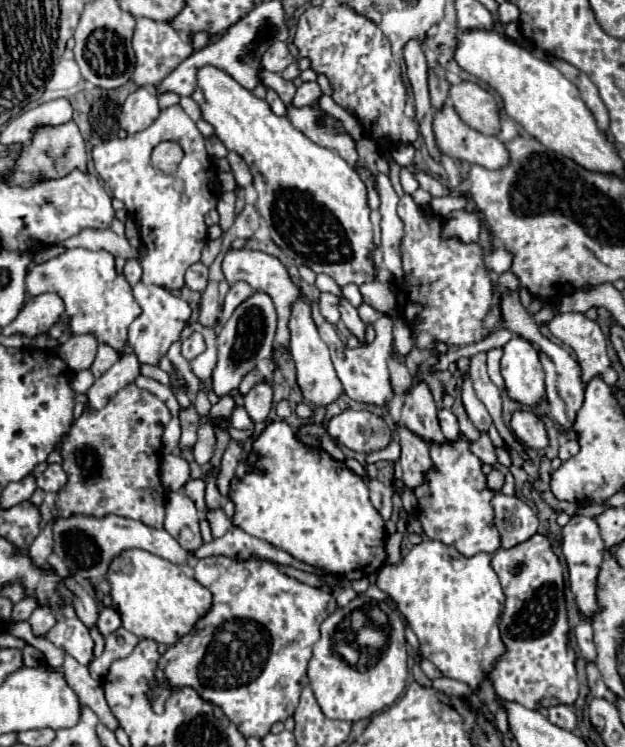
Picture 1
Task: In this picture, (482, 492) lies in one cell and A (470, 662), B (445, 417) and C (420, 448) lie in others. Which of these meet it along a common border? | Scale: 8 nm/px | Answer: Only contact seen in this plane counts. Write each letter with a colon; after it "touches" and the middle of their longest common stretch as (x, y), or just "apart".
A: touches (456, 548)
B: touches (453, 441)
C: touches (429, 469)

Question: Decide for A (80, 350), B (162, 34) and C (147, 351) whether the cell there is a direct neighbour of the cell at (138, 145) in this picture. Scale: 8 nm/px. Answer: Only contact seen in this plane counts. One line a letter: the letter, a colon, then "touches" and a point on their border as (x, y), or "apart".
A: apart
B: apart
C: touches (158, 285)

